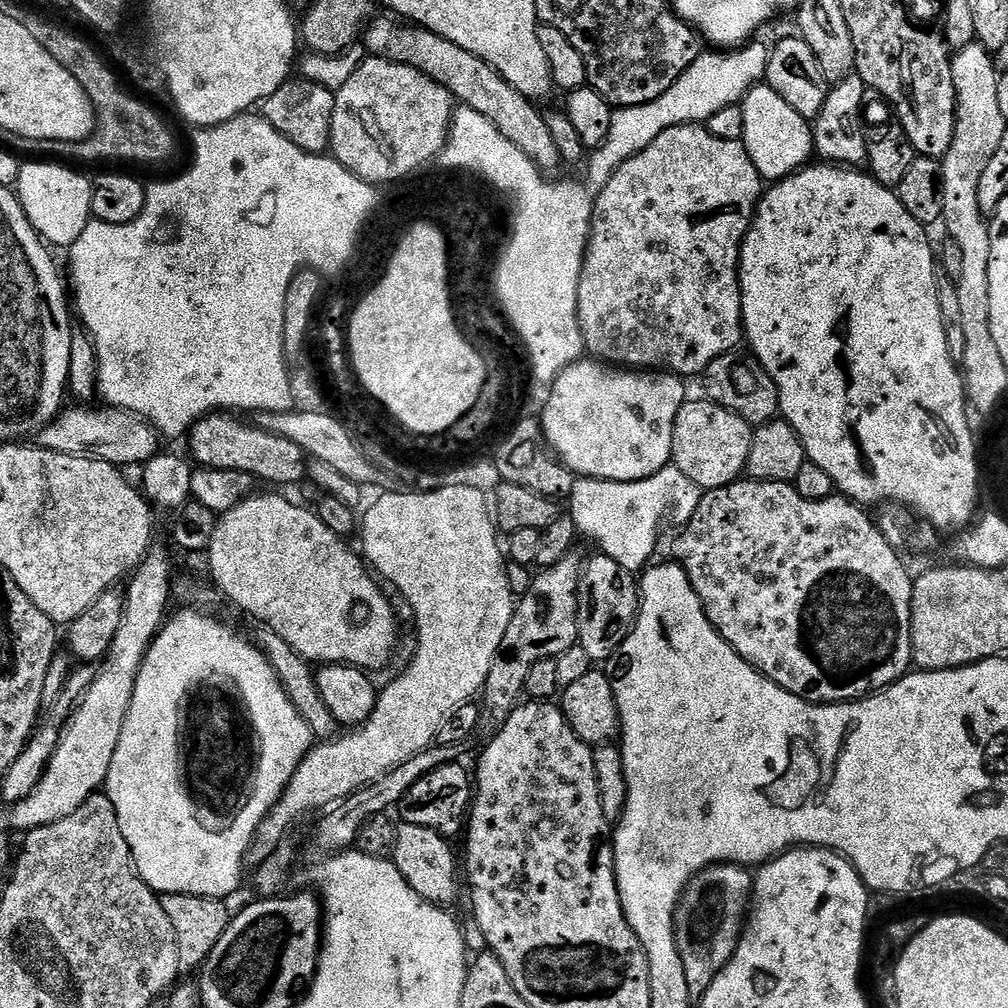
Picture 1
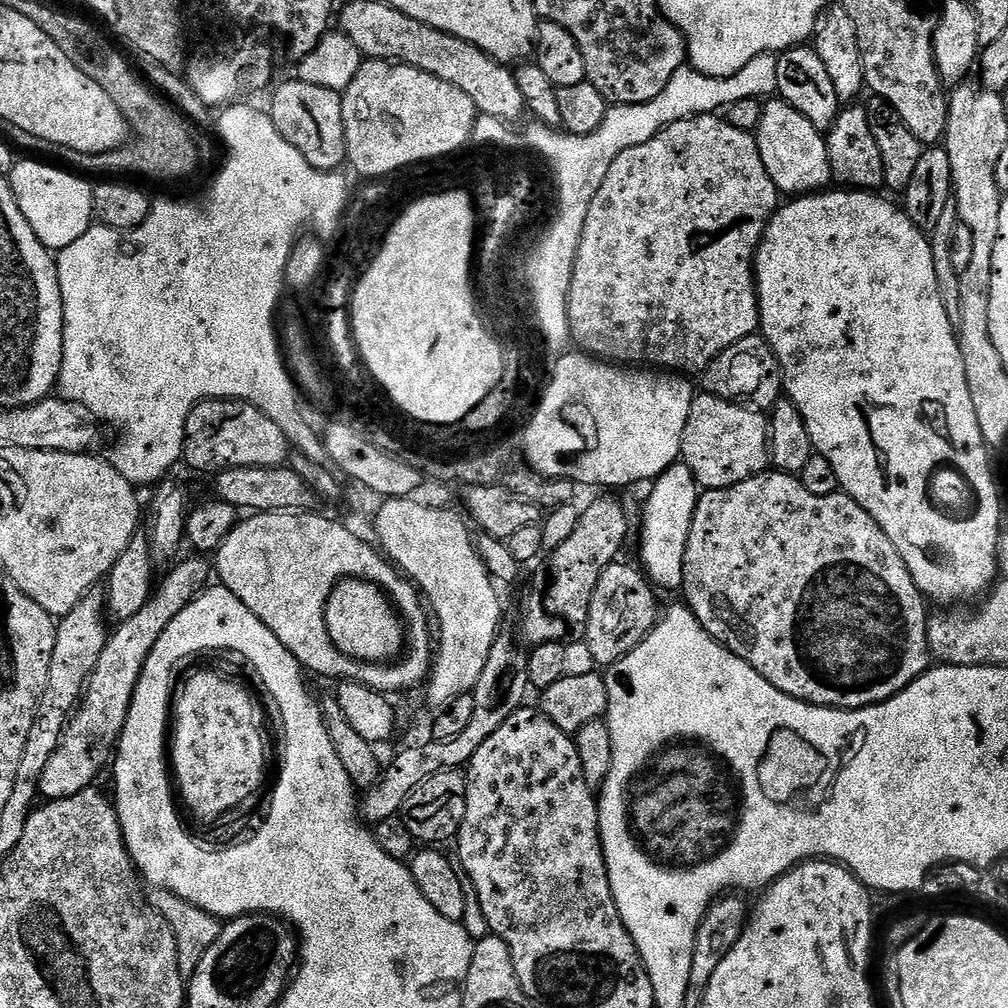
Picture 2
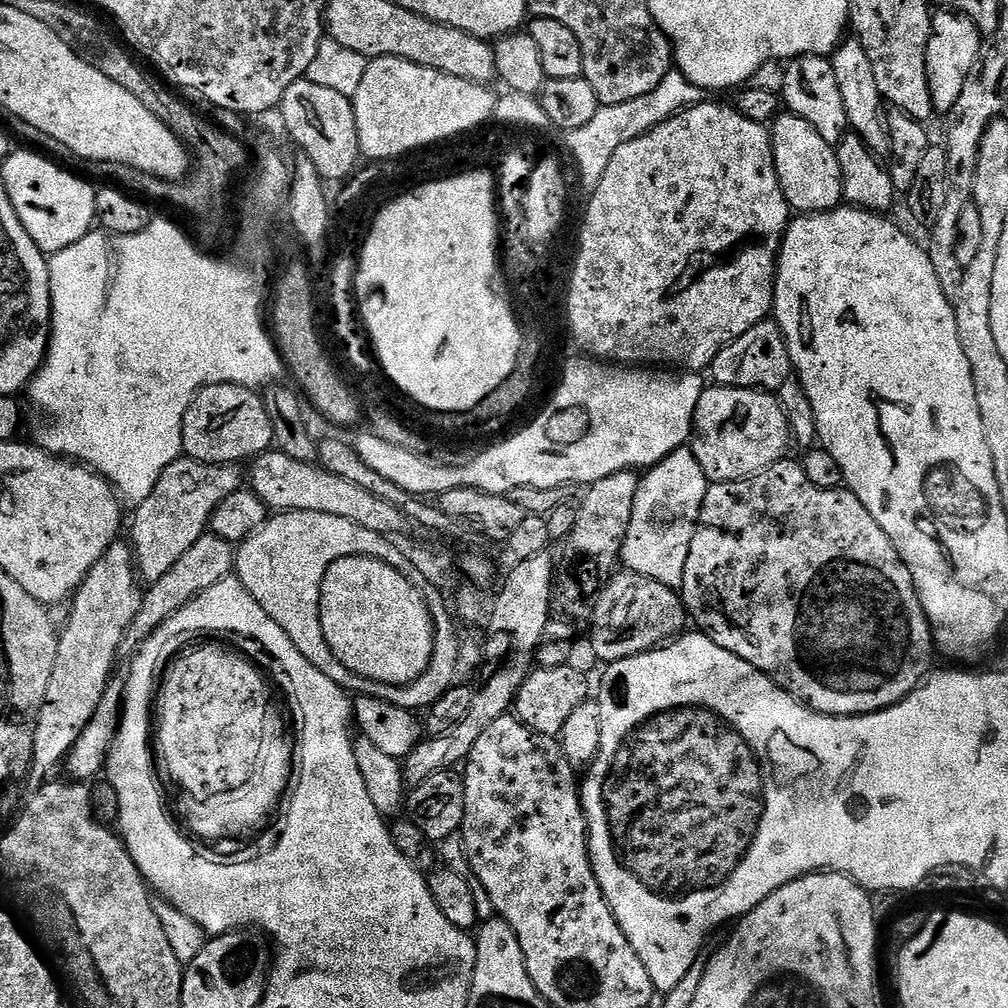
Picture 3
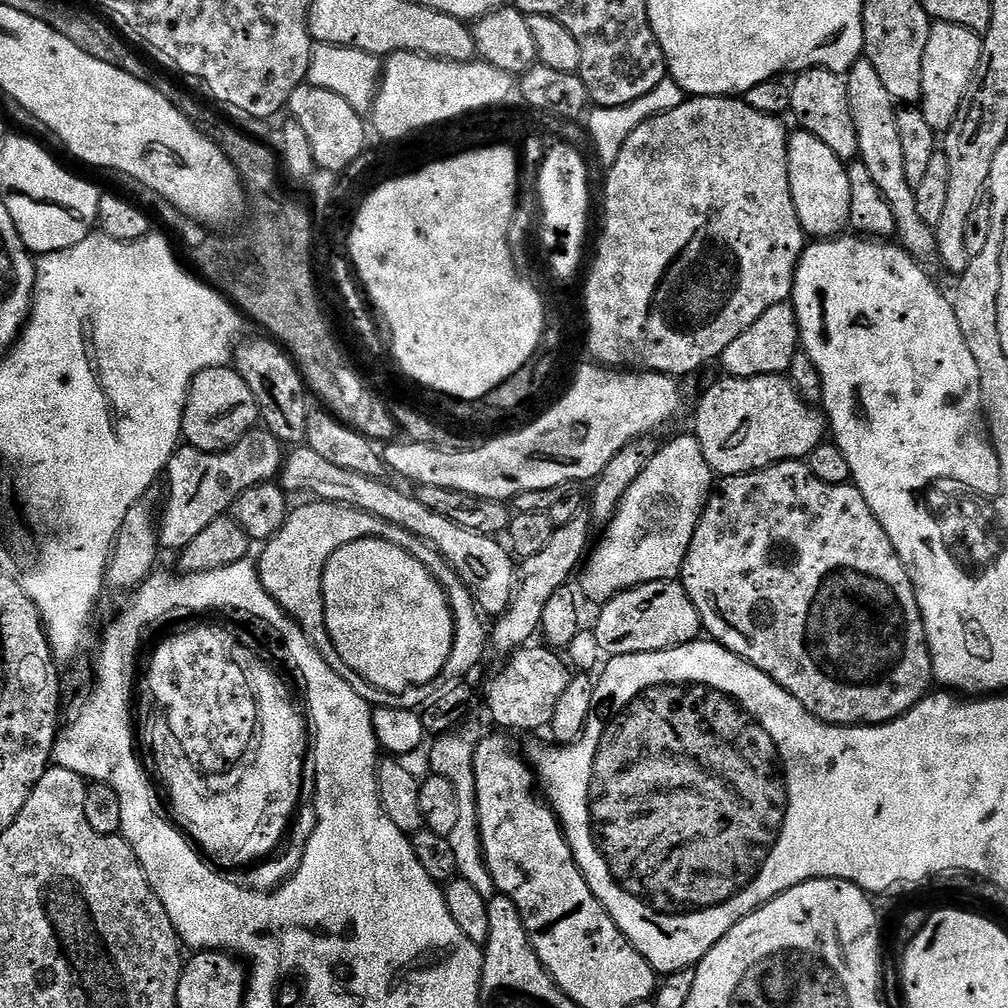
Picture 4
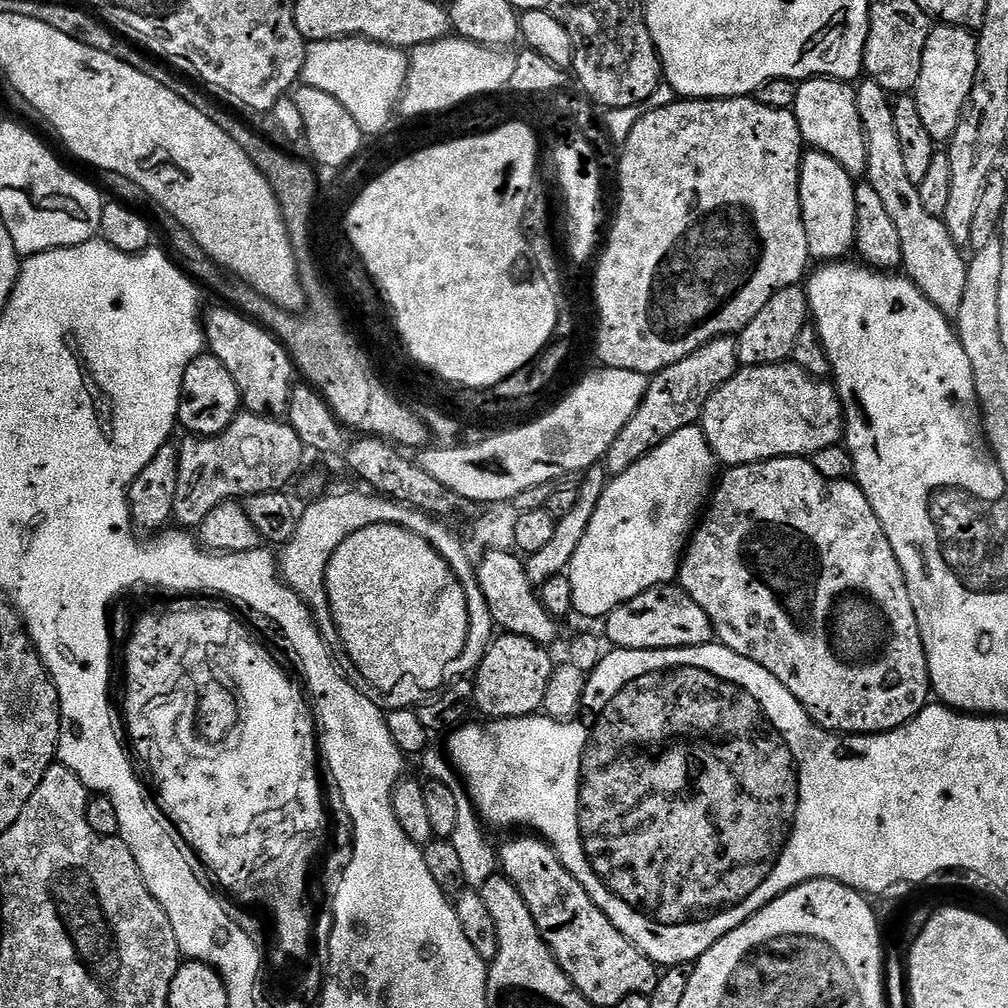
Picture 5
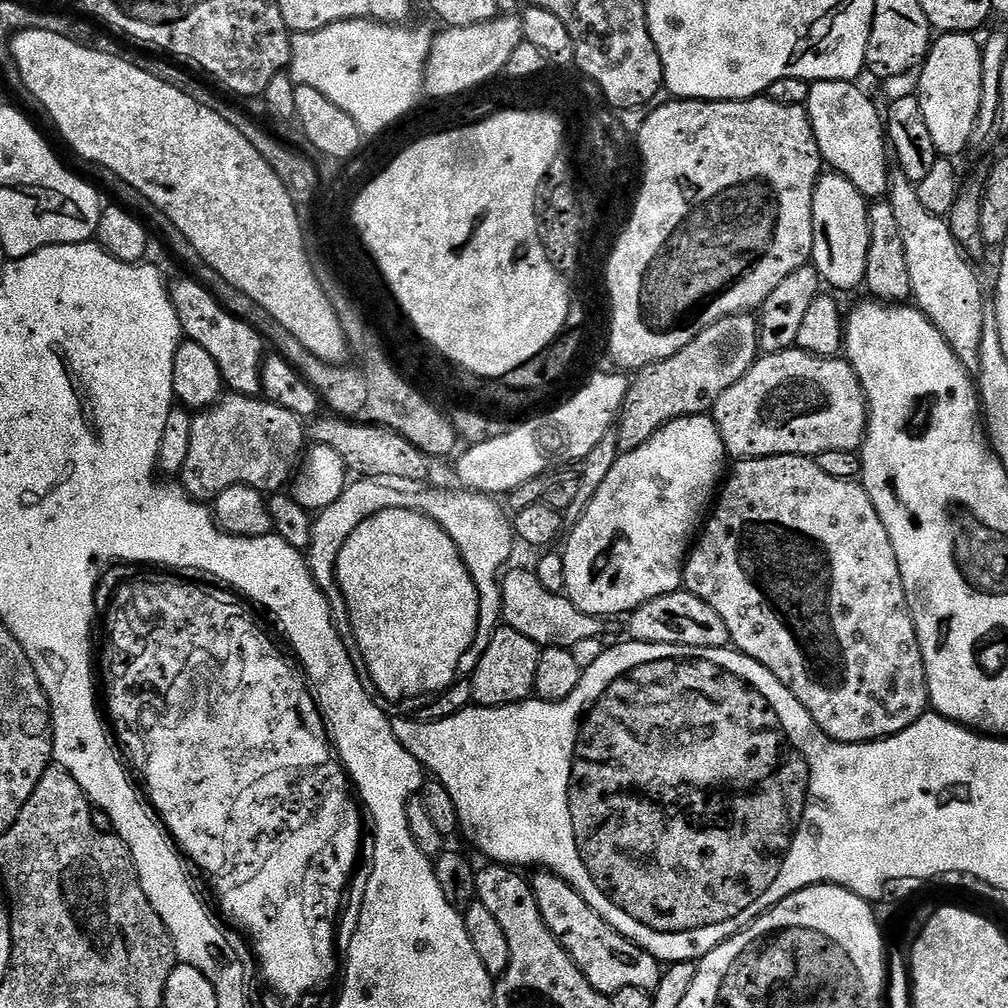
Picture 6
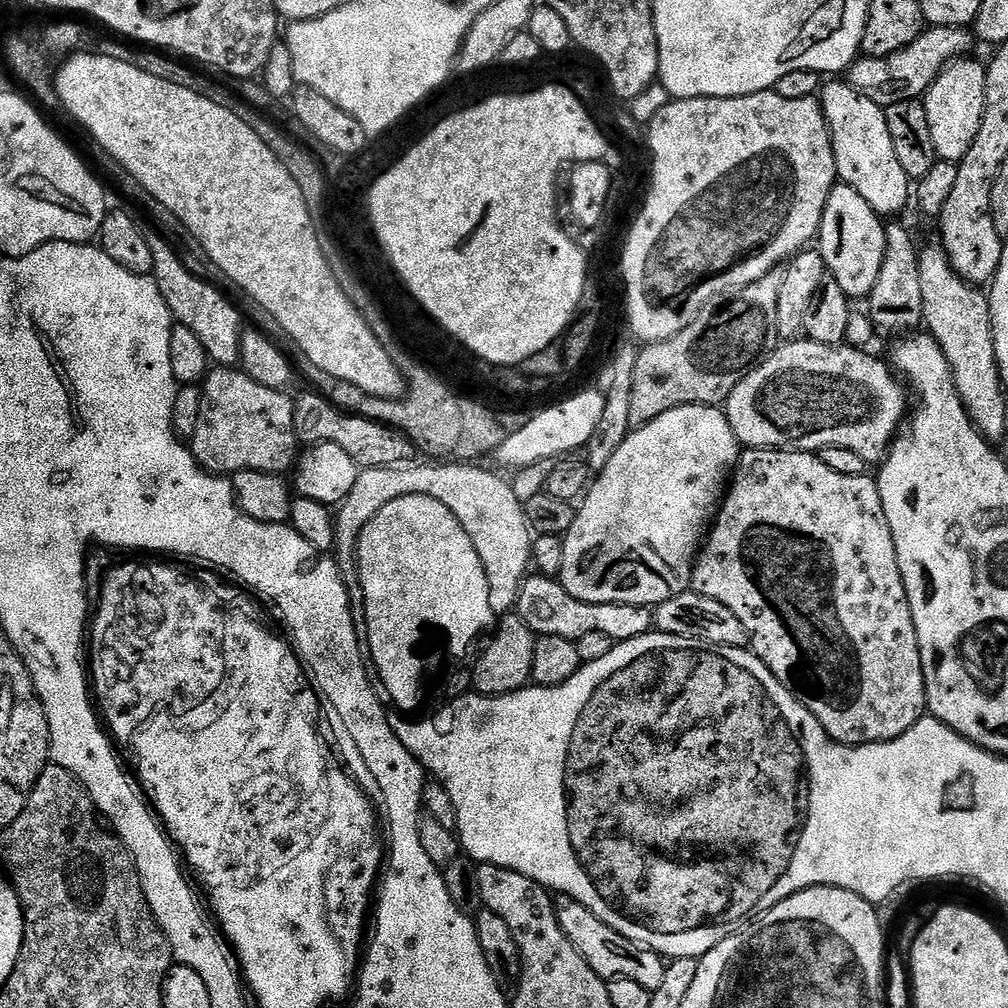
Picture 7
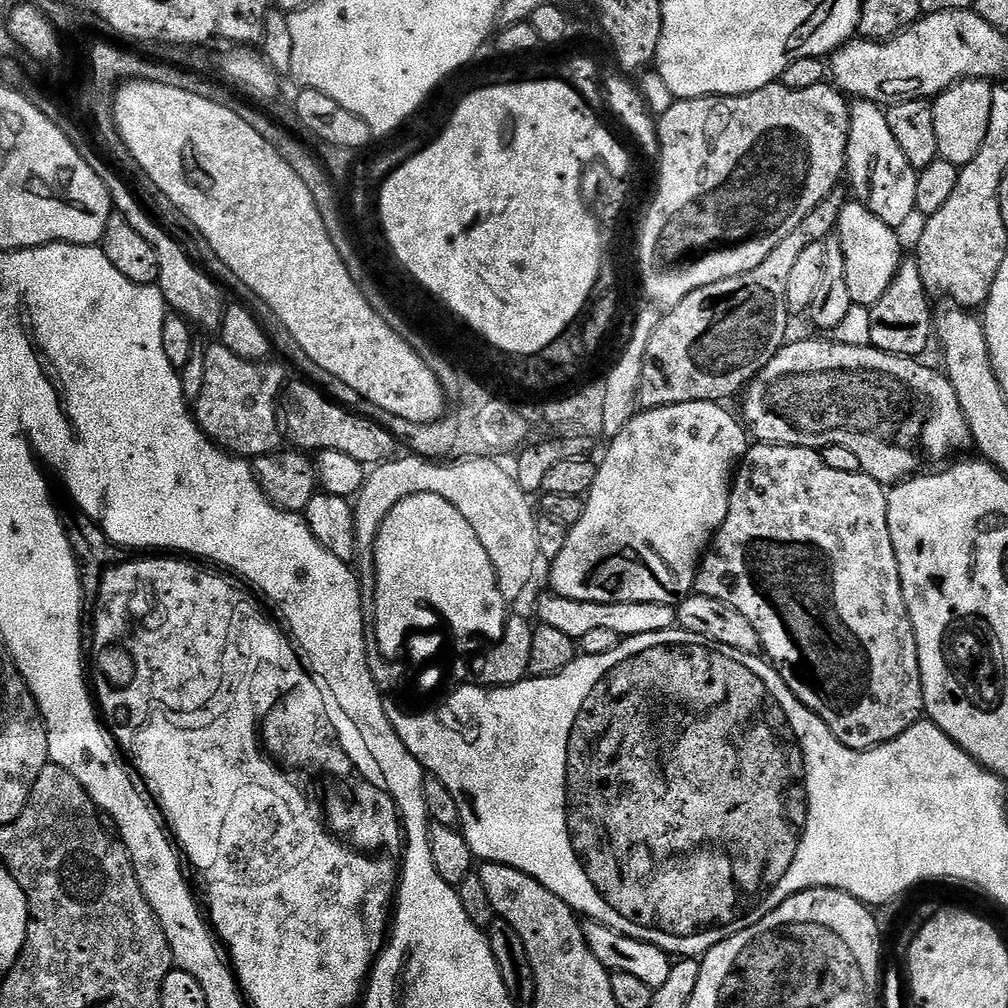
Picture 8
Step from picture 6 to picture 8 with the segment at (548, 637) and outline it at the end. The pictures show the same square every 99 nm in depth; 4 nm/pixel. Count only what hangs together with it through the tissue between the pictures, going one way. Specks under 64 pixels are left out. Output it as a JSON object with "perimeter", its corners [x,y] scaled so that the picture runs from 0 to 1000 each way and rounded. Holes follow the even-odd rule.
{"perimeter":[[[543,589],[532,599],[533,616],[542,621],[565,629],[565,633],[574,637],[577,629],[588,625],[609,625],[617,633],[633,629],[653,629],[666,627],[672,622],[671,603],[657,597],[573,597],[551,589]]]}

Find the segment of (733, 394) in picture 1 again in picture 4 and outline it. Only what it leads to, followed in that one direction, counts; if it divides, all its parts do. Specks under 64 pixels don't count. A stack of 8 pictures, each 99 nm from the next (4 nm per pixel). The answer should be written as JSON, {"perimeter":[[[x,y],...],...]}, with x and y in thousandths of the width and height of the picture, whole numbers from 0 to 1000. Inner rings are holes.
{"perimeter":[[[785,301],[764,304],[740,331],[732,331],[724,343],[714,352],[713,364],[719,365],[722,373],[732,375],[748,375],[749,373],[776,373],[784,367],[784,359],[788,359],[788,351],[795,348],[792,315]]]}

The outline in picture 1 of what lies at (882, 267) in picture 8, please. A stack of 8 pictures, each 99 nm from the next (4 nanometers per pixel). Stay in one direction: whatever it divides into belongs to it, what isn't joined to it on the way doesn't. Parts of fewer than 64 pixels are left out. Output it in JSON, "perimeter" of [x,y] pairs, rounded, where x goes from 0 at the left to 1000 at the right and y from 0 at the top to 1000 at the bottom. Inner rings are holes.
{"perimeter":[[[760,81],[743,88],[734,108],[738,118],[738,148],[740,153],[744,153],[744,161],[748,161],[752,173],[759,181],[779,179],[807,158],[810,150],[810,142],[806,136],[807,124]]]}

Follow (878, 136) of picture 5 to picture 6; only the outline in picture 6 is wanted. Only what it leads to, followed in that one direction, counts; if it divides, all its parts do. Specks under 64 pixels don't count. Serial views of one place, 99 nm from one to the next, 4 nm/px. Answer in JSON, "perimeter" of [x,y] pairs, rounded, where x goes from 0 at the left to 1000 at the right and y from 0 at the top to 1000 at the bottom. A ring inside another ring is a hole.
{"perimeter":[[[892,169],[884,172],[879,197],[883,208],[887,208],[887,216],[891,219],[895,232],[895,241],[899,248],[899,265],[903,267],[904,297],[908,305],[912,306],[919,316],[927,319],[927,323],[931,323],[931,331],[935,331],[935,335],[942,339],[942,347],[950,351],[950,359],[954,359],[954,363],[959,365],[961,370],[967,371],[972,365],[970,347],[974,343],[974,323],[978,303],[976,303],[976,290],[972,287],[972,278],[968,275],[963,260],[959,258],[961,255],[957,247],[953,246],[946,236],[939,217],[923,212],[923,208],[915,204],[909,184],[903,181],[903,177],[899,177],[899,173],[895,173]]]}

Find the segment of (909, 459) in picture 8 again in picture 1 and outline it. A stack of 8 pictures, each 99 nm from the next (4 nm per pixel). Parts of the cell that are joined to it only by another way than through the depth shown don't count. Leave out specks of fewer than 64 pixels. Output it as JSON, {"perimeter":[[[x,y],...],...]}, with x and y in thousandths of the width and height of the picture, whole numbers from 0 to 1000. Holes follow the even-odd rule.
{"perimeter":[[[680,396],[679,402],[673,407],[673,415],[669,419],[666,459],[695,486],[729,480],[739,471],[742,463],[747,422],[707,397],[693,396]]]}

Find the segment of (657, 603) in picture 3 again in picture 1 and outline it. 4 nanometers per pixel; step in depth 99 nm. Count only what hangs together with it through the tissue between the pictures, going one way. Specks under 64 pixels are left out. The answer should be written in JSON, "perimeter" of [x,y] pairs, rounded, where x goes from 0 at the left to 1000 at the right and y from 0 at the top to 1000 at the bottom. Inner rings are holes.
{"perimeter":[[[591,550],[587,557],[580,559],[577,563],[575,573],[575,600],[573,601],[573,629],[575,630],[574,638],[581,649],[589,657],[600,657],[608,654],[609,648],[614,645],[618,635],[627,628],[628,621],[631,620],[631,611],[635,607],[635,580],[632,572],[623,567],[609,554],[598,550]]]}

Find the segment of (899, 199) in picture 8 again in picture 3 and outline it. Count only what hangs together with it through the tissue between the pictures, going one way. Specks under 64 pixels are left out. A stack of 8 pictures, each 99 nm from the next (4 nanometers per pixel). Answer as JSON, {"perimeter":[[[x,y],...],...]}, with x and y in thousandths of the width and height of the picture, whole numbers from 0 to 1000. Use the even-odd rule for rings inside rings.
{"perimeter":[[[792,56],[779,66],[779,87],[776,92],[777,102],[781,110],[787,115],[796,117],[819,137],[819,141],[826,145],[832,143],[836,135],[842,134],[839,104],[835,101],[835,89],[831,87],[831,76],[827,74],[827,65],[820,56]]]}

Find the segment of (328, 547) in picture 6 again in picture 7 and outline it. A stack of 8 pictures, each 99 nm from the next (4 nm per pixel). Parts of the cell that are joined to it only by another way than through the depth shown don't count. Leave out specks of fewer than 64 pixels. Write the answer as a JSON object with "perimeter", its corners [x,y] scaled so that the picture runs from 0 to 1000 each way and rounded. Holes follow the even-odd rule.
{"perimeter":[[[471,459],[430,460],[433,460],[430,464],[425,460],[417,460],[414,464],[394,462],[357,464],[354,467],[351,486],[343,490],[340,501],[332,513],[331,545],[331,555],[341,571],[341,579],[345,582],[350,604],[357,605],[361,602],[357,571],[353,568],[353,543],[359,526],[363,526],[363,518],[367,518],[367,514],[371,514],[371,510],[375,510],[375,506],[379,506],[383,498],[391,498],[391,494],[419,490],[438,498],[438,502],[442,502],[442,506],[446,506],[450,514],[458,518],[458,526],[466,530],[466,538],[470,538],[470,546],[474,546],[474,554],[478,554],[482,577],[486,577],[486,601],[489,608],[507,608],[512,602],[512,594],[516,591],[516,580],[525,570],[528,560],[530,529],[524,523],[524,515],[520,513],[520,501],[514,494],[510,494],[510,486],[503,475],[499,476],[480,464],[472,464],[476,462]]]}

